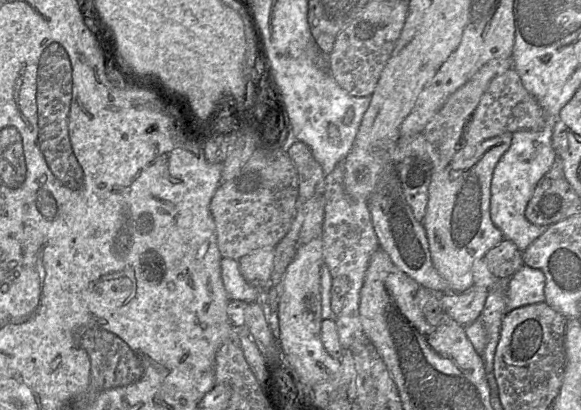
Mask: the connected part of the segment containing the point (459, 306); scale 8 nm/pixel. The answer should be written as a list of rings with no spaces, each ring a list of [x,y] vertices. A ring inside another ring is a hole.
[[[473,285],[466,292],[443,293],[439,294],[438,298],[446,314],[466,327],[479,319],[488,294],[488,288]]]

